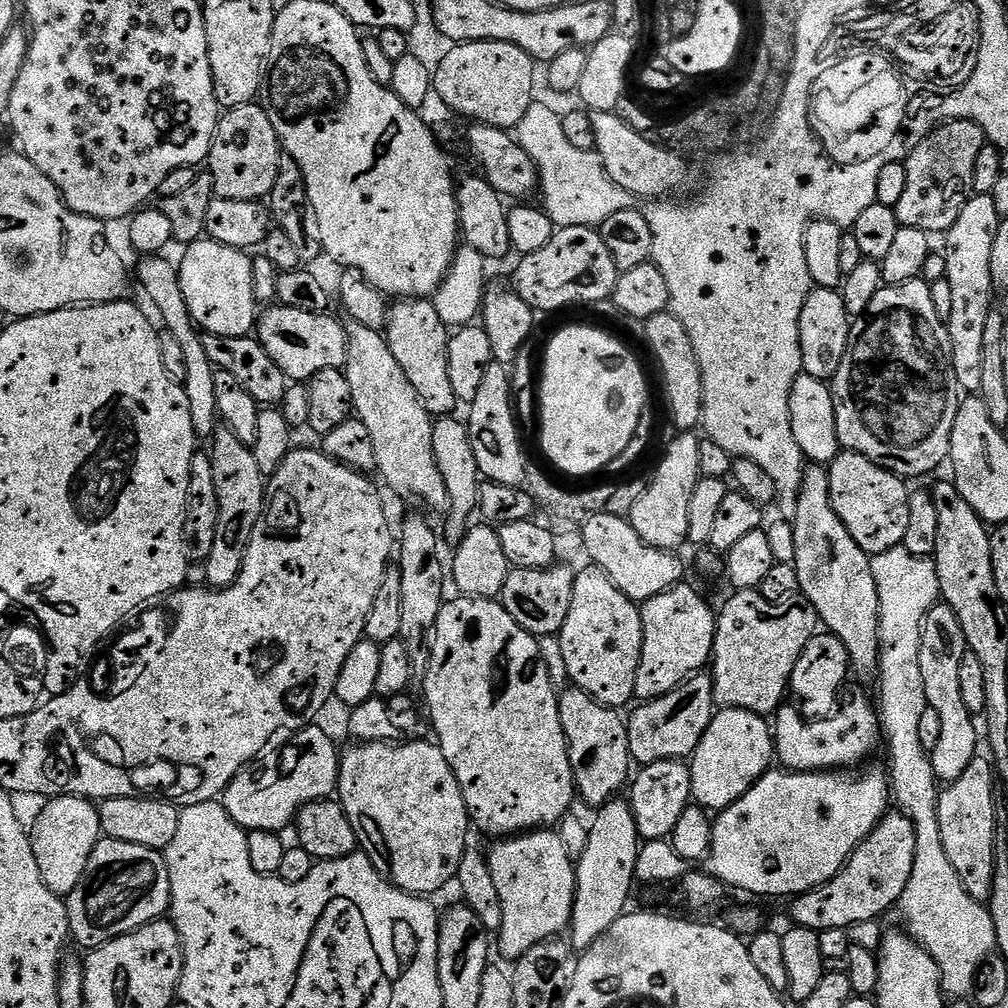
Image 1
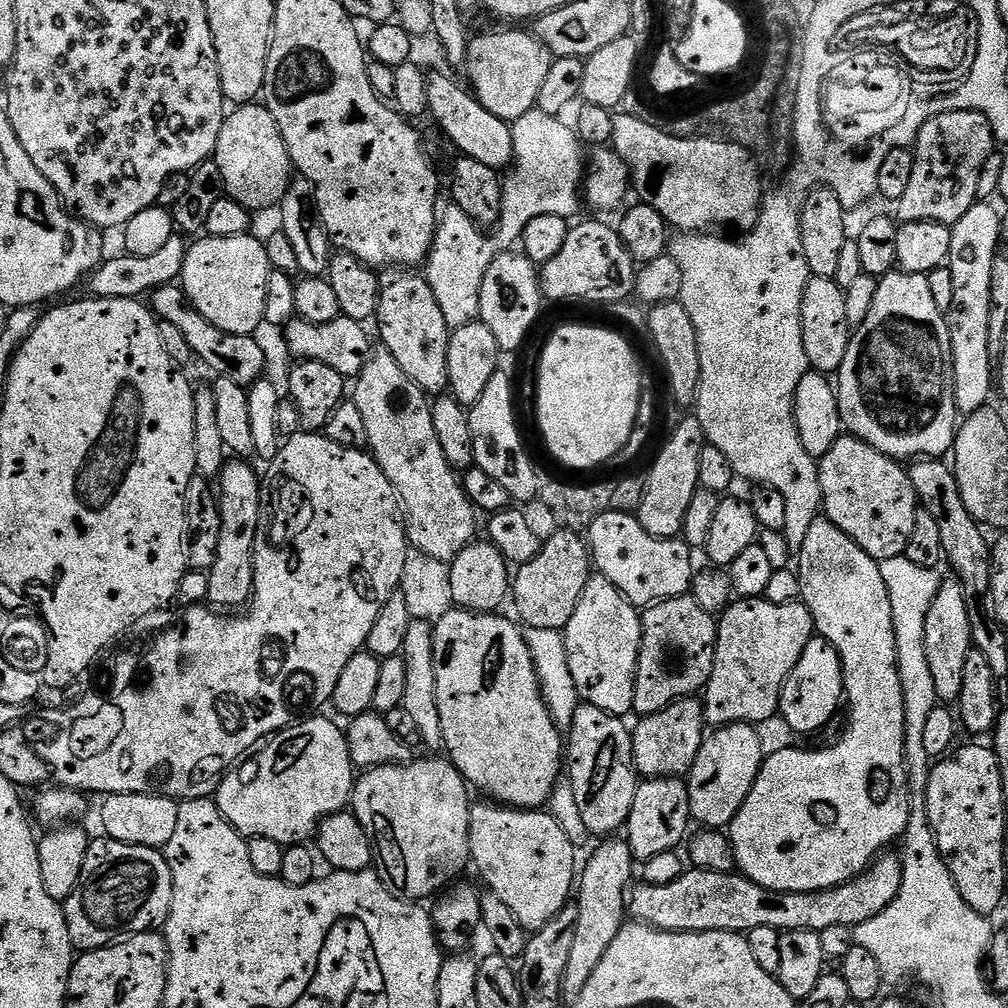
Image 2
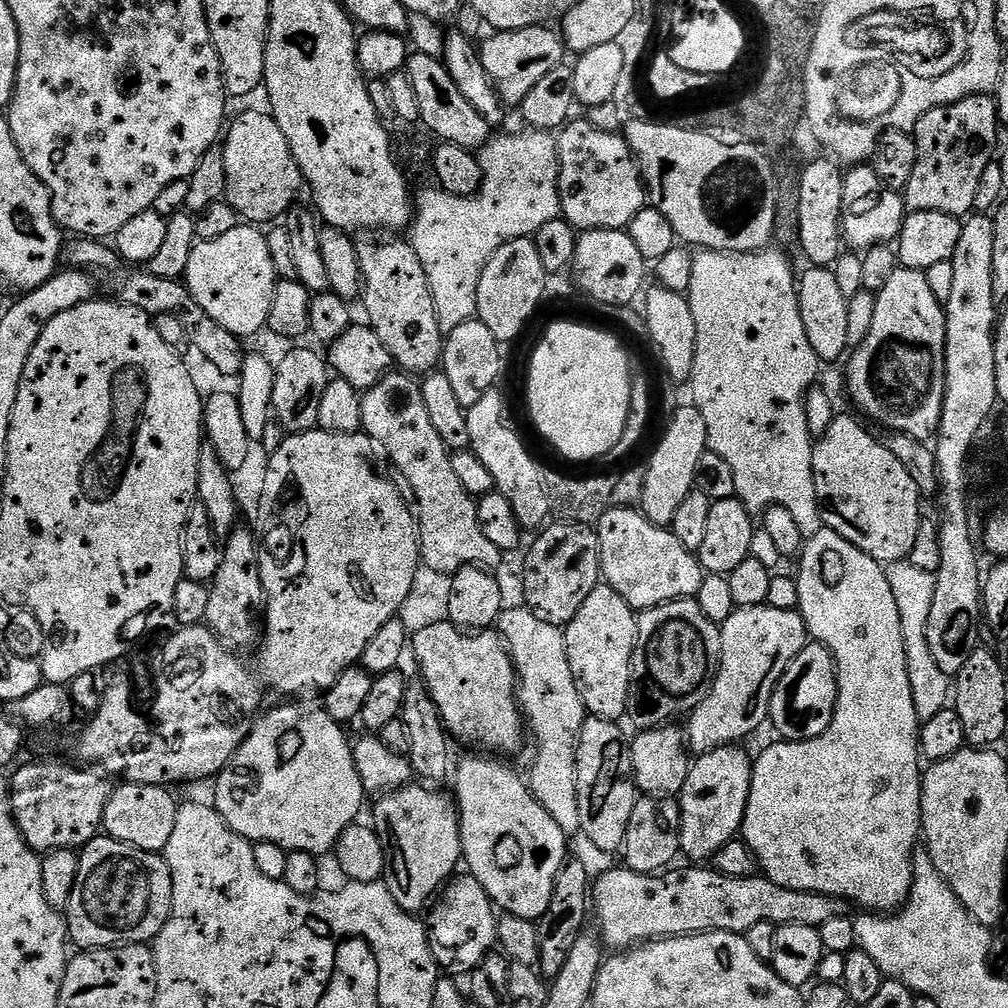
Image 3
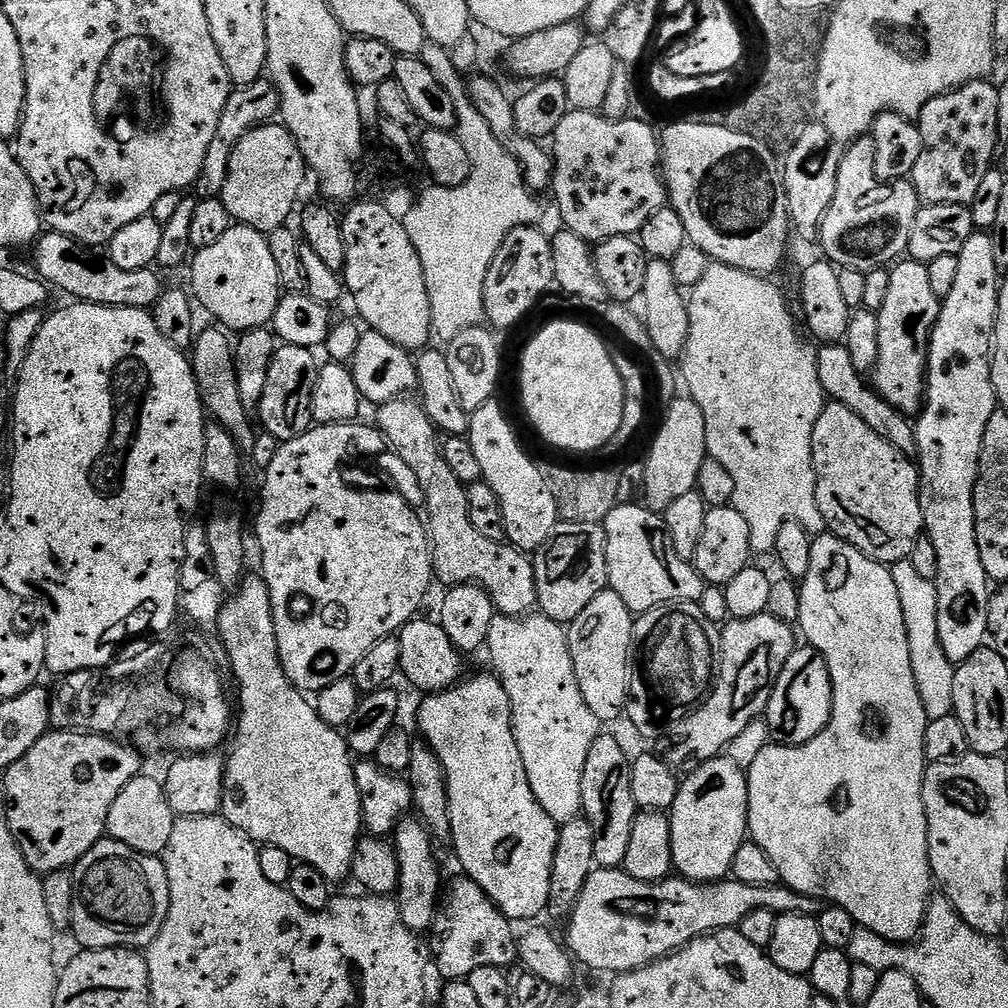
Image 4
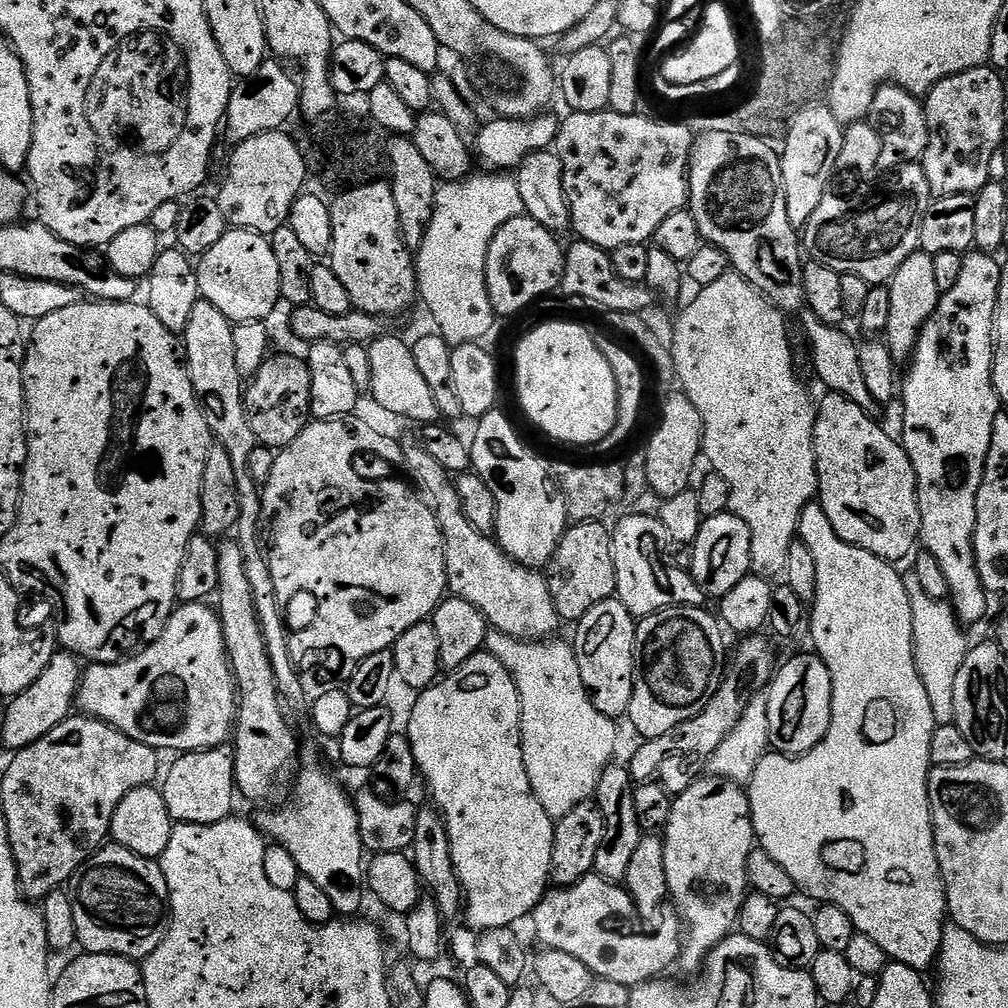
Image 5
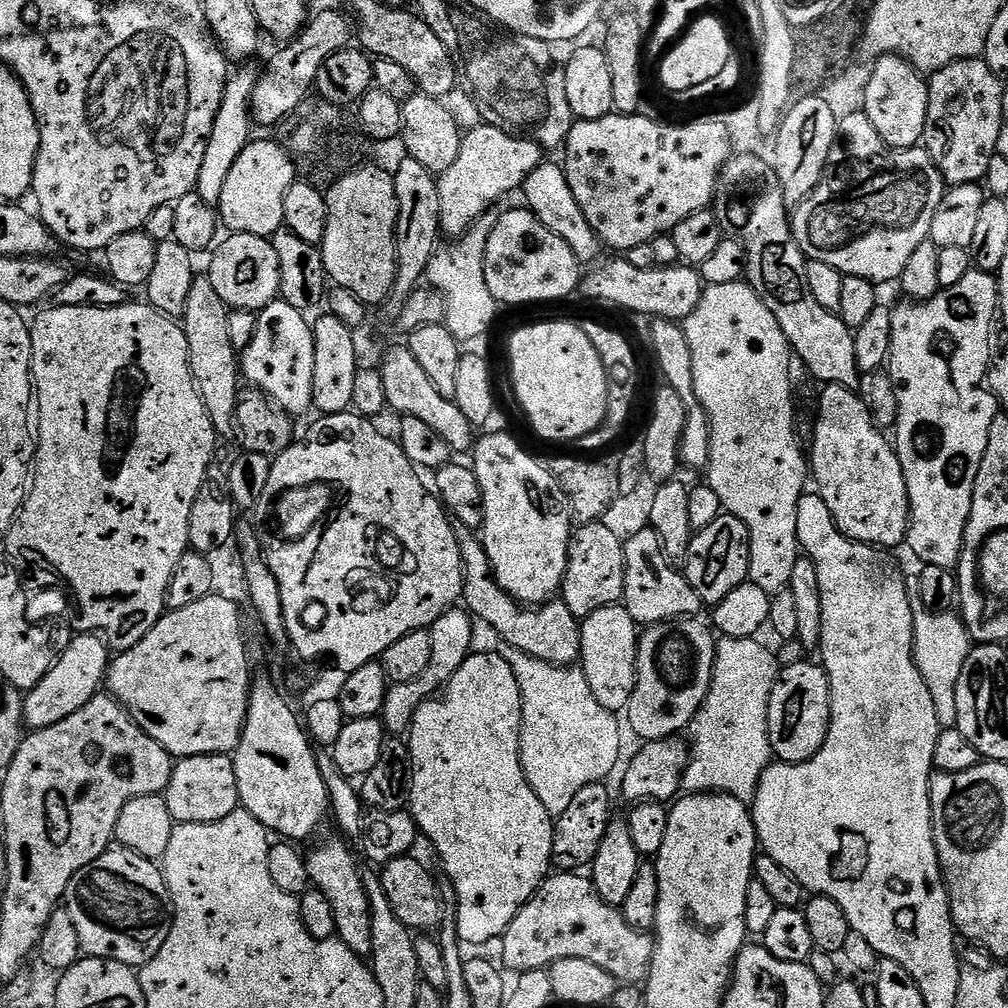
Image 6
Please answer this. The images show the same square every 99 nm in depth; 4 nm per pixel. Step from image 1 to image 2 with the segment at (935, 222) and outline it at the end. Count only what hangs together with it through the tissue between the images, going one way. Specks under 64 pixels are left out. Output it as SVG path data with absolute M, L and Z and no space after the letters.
M940 112L916 133L914 174L906 194L895 201L894 216L900 224L938 222L956 224L970 206L978 203L978 174L990 154L988 119L981 112Z

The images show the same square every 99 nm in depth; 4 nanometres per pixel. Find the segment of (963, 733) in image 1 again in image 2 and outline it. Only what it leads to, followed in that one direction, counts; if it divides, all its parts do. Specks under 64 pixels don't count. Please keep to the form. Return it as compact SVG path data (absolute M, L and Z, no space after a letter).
M949 578L941 583L938 598L934 598L930 614L926 614L926 659L930 662L936 699L940 702L959 701L962 694L962 670L966 666L966 654L974 648L969 607L959 580Z

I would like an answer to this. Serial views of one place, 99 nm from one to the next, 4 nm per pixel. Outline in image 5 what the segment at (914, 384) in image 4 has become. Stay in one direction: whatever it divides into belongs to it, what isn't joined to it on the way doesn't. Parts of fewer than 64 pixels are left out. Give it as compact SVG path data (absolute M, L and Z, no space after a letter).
M917 251L898 266L887 285L890 294L890 322L882 333L888 345L890 354L897 362L911 361L912 353L916 350L916 343L923 330L925 322L936 313L940 304L941 293L938 281L934 275L934 262L929 252Z

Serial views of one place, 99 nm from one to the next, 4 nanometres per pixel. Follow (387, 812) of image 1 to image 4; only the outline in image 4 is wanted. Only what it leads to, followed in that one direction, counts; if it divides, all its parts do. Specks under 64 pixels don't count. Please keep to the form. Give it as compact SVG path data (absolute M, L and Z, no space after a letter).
M405 818L396 827L394 833L394 847L398 858L400 884L394 893L396 907L402 914L402 922L412 932L428 934L432 931L435 921L437 905L442 897L442 882L440 884L440 864L436 861L434 841L428 835L428 829L416 818Z

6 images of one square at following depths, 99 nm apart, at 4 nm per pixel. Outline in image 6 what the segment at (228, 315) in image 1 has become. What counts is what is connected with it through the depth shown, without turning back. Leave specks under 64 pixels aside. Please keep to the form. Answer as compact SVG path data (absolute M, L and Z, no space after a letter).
M238 232L227 238L229 240L224 245L221 243L211 253L212 265L206 269L208 280L214 282L214 290L218 290L222 302L226 302L229 309L259 313L280 295L278 254L274 254L271 239L263 236Z

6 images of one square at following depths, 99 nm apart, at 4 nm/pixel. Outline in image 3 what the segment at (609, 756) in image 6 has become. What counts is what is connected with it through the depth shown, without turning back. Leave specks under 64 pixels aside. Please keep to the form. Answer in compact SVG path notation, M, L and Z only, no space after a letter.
M527 606L505 607L498 621L498 632L512 654L519 680L517 699L529 733L536 742L536 754L528 784L536 801L562 826L566 834L580 832L578 786L576 782L576 746L581 727L588 718L581 695L574 683L566 656L564 628L542 622Z

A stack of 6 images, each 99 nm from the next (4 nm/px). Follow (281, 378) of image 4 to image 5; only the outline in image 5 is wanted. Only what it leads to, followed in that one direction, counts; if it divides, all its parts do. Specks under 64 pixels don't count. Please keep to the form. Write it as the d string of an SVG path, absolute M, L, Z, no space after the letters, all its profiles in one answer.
M269 355L244 390L244 413L257 445L273 450L286 447L310 422L310 370L296 356Z

